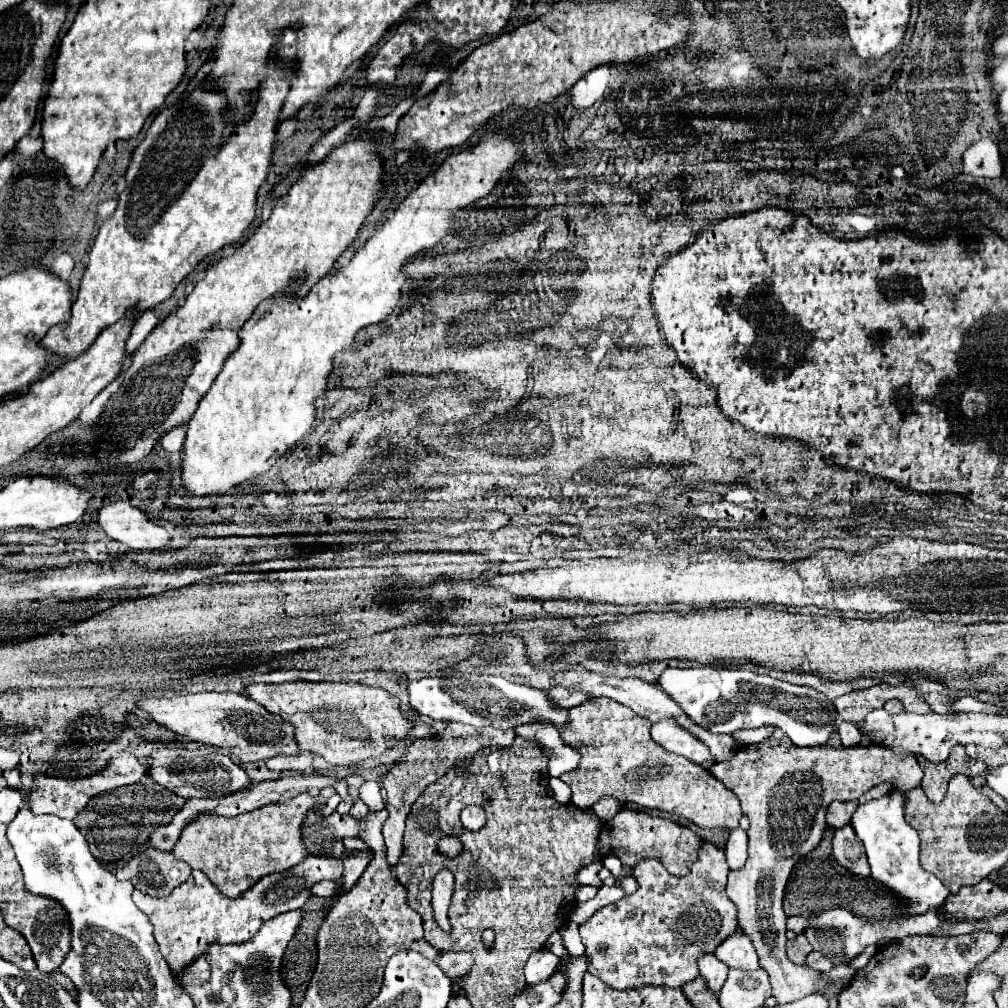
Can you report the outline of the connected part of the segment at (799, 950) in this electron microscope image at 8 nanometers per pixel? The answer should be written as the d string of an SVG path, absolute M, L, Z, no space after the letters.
M797 935L787 941L787 957L799 965L803 965L809 951L811 951L811 945L803 935Z

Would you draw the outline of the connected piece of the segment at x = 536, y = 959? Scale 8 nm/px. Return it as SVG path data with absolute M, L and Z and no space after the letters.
M539 949L537 953L533 953L525 965L525 979L529 985L533 983L541 983L547 981L559 965L559 957L553 955L549 949Z

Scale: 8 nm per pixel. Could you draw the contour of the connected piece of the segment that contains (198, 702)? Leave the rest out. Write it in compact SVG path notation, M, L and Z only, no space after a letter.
M187 693L179 697L153 697L139 701L159 725L175 731L177 735L199 741L205 745L215 745L227 749L239 761L263 761L277 755L299 755L299 745L295 741L295 727L281 715L273 715L263 709L263 705L251 701L243 693Z

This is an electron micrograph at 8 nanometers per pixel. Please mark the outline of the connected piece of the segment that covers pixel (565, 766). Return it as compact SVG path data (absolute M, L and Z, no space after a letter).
M543 723L519 725L515 727L515 733L529 741L535 741L543 749L545 757L549 757L547 767L551 777L559 777L579 765L581 755L563 743L563 739L559 737L559 731L553 725L543 725Z

